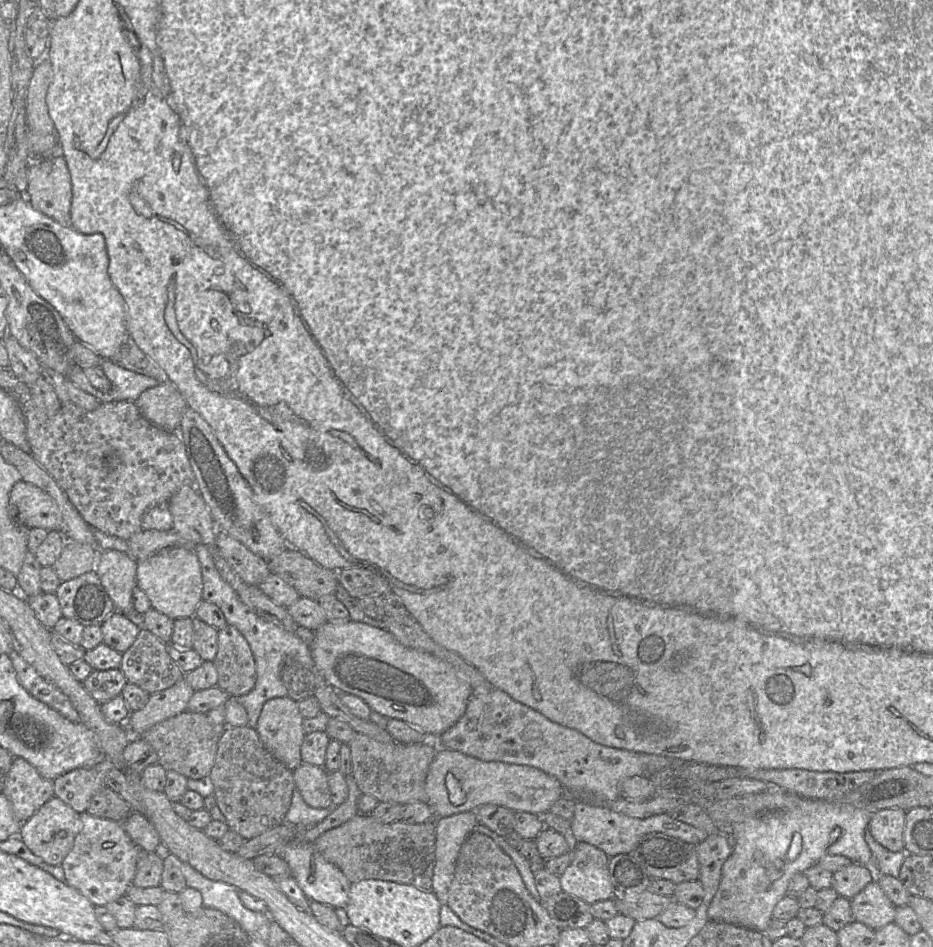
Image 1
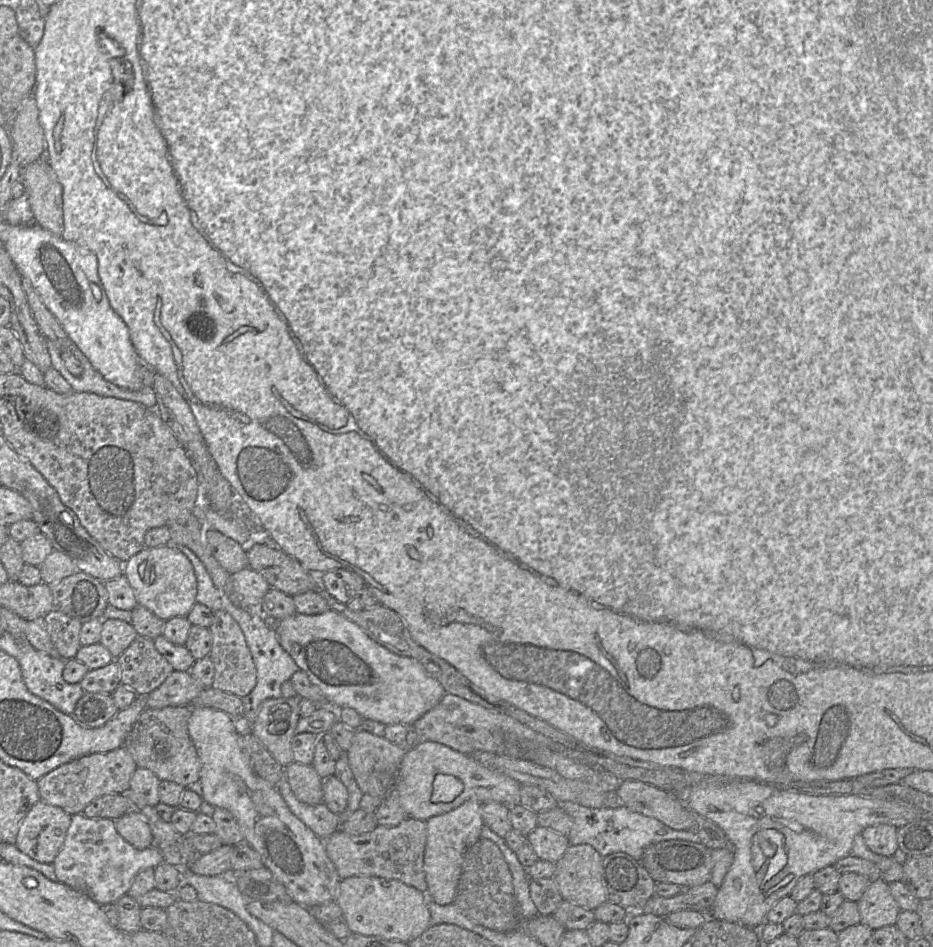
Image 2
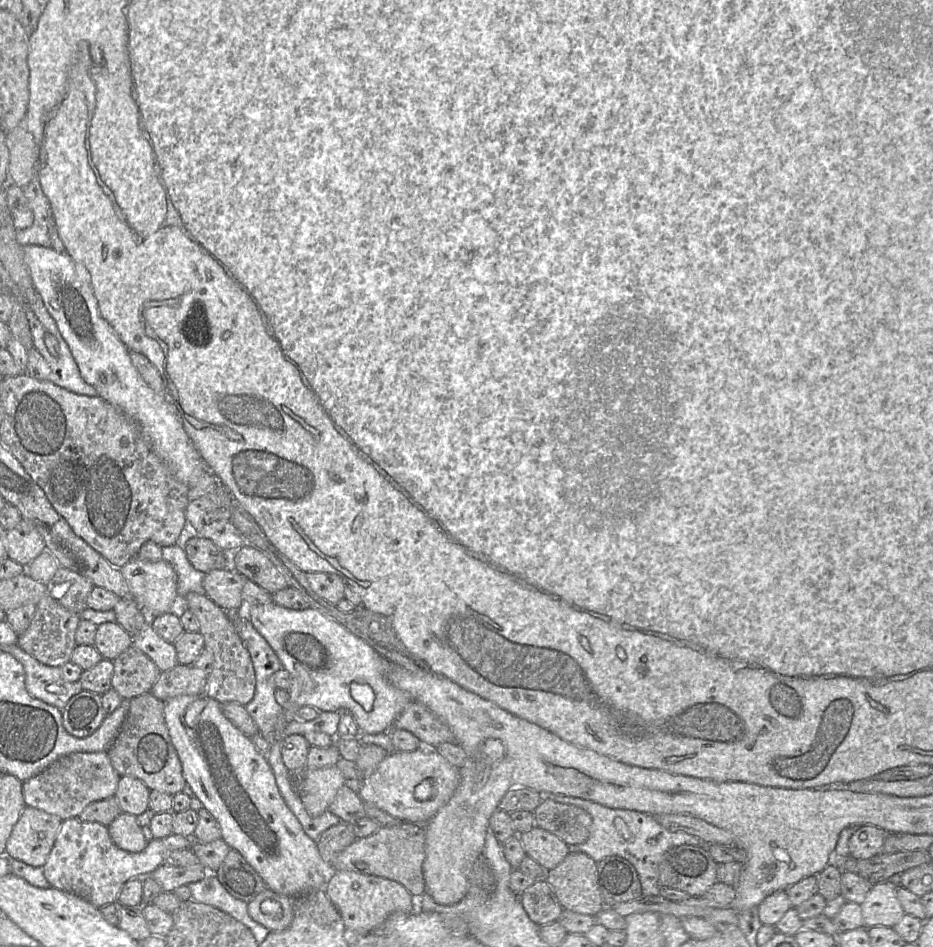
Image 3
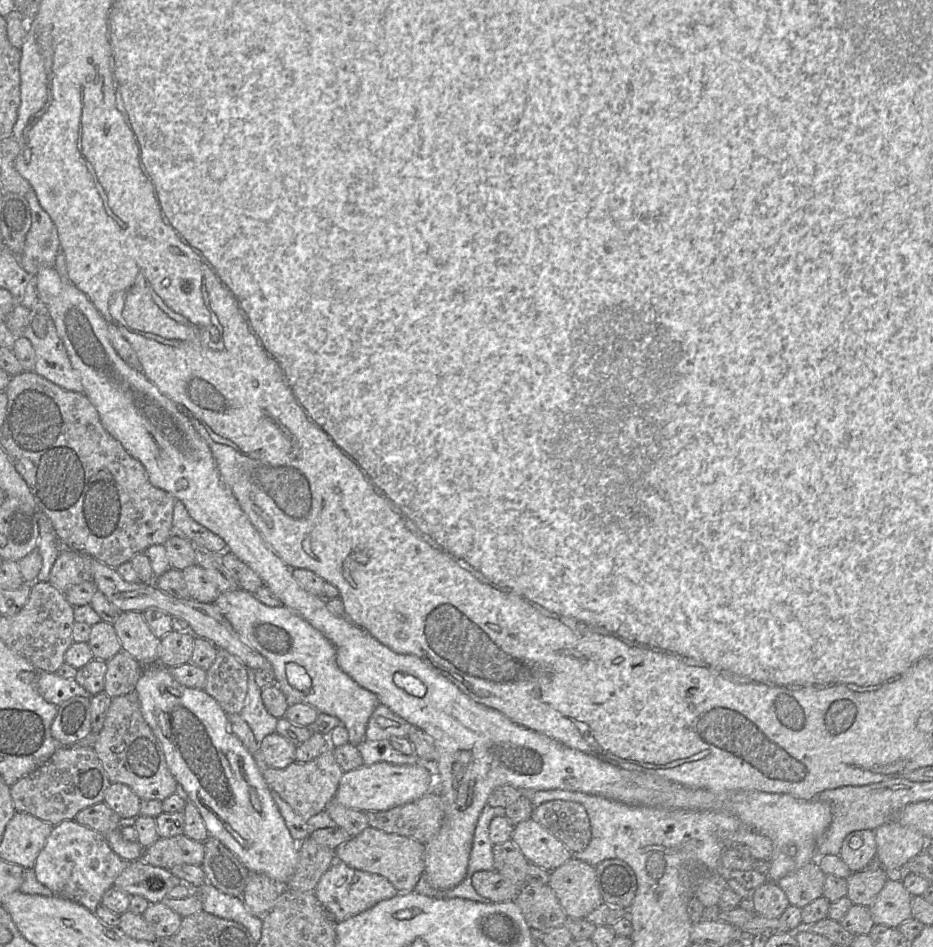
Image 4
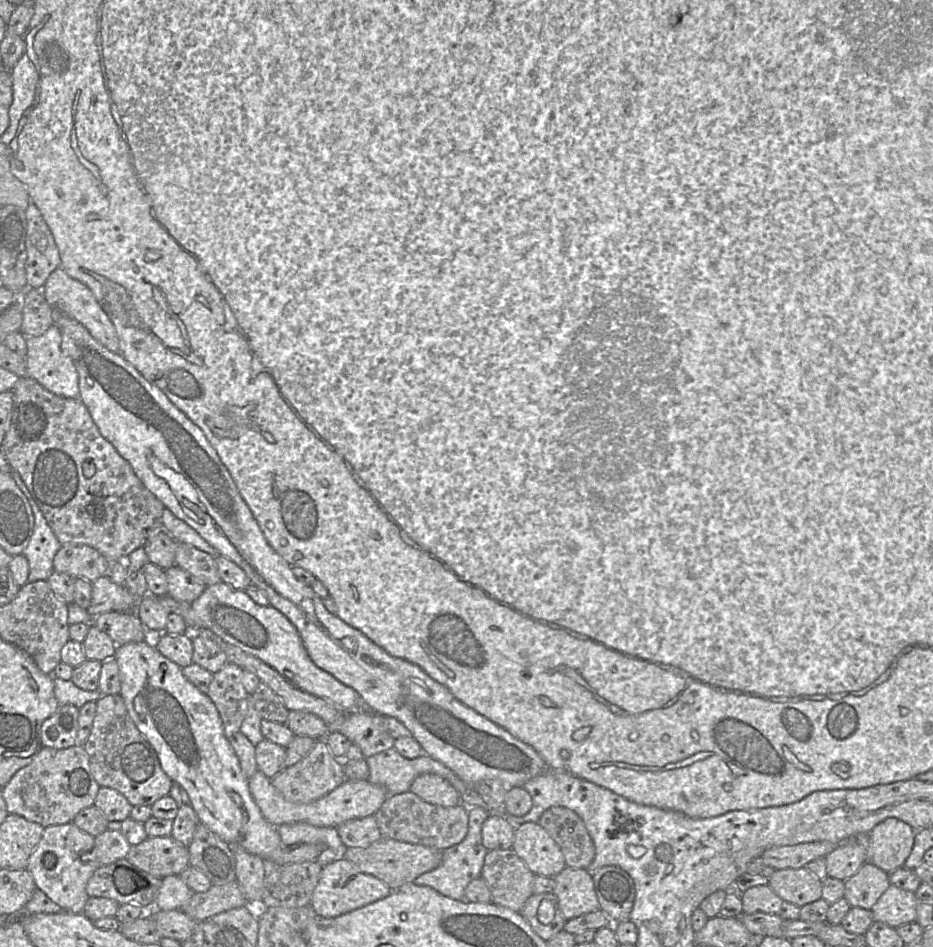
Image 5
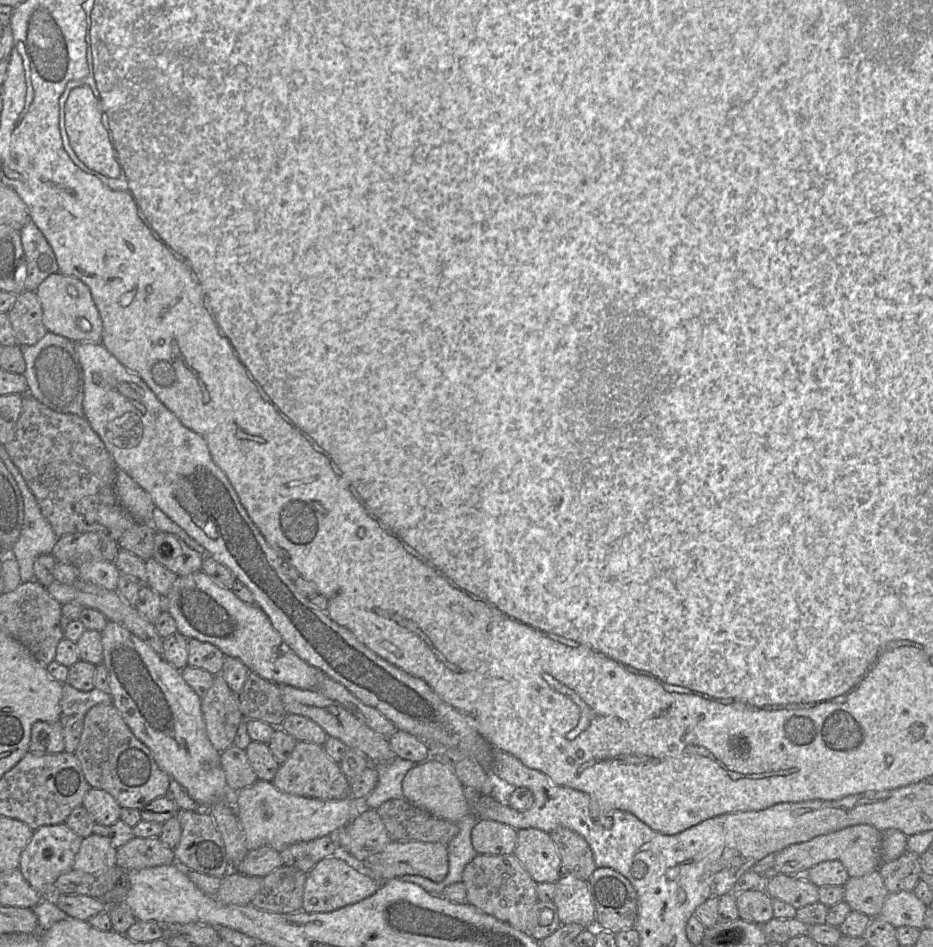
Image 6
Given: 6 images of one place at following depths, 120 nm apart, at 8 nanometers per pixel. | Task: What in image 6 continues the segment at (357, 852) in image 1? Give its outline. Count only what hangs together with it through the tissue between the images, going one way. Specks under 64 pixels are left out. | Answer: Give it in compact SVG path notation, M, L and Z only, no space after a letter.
M389 842L382 851L360 863L360 868L379 883L404 875L418 875L433 882L444 880L448 873L448 844L442 842Z

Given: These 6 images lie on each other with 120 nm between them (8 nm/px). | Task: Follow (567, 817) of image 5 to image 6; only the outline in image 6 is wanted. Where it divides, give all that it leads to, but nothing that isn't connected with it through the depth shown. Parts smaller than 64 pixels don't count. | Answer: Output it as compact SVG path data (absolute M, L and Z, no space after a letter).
M558 828L550 836L561 858L562 875L570 874L588 881L596 866L593 853L586 840L567 828Z

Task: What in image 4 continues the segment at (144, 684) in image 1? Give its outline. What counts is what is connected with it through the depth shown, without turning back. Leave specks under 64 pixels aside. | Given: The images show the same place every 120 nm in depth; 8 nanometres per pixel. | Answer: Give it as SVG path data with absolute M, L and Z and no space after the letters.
M123 650L106 663L103 692L111 698L133 692L144 666Z

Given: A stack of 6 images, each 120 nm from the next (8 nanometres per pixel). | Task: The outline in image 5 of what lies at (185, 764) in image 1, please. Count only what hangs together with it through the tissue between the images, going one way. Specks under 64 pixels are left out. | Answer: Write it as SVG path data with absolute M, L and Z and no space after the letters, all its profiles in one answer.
M119 694L102 695L96 701L91 731L82 745L100 787L117 790L132 806L151 806L169 794L174 782L163 771L153 746L137 729Z

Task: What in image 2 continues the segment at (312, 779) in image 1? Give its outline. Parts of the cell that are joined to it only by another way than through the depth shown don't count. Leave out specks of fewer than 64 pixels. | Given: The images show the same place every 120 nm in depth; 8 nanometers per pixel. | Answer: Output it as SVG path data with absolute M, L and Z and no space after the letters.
M292 762L285 767L285 776L297 799L310 805L323 802L324 779L312 765Z

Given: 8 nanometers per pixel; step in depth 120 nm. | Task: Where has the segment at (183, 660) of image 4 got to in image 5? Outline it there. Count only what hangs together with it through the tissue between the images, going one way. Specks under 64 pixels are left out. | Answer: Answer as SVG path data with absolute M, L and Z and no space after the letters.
M161 633L154 639L154 646L164 657L181 668L193 662L193 635L190 633L179 635Z

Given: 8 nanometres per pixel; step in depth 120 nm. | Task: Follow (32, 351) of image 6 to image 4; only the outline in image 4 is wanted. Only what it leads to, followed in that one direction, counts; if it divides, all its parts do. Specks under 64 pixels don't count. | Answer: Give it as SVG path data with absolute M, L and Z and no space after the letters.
M50 318L43 338L37 337L30 325L22 336L31 342L35 351L33 372L65 390L84 394L81 378L72 367L64 343Z

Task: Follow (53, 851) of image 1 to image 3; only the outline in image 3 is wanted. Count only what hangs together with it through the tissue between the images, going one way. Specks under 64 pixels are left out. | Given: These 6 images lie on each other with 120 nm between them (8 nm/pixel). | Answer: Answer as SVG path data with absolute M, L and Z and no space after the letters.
M26 806L7 840L4 855L33 867L43 867L62 821L58 816Z

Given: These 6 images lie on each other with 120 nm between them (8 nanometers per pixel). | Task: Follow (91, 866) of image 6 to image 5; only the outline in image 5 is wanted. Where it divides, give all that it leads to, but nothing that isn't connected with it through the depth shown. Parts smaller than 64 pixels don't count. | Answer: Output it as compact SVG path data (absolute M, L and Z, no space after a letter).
M107 829L94 838L92 850L82 856L81 860L99 862L99 866L105 866L124 859L131 847L125 836L119 830Z

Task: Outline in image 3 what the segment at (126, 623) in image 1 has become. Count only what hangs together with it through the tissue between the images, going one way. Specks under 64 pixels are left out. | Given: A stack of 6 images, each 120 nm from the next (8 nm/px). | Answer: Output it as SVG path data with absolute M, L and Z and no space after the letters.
M116 621L97 626L93 646L106 660L113 661L132 645L132 635L126 632Z

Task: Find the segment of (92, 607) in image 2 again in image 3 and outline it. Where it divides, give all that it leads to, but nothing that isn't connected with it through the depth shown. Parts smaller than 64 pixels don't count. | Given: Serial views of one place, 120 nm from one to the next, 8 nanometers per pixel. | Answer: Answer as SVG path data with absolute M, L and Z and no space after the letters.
M60 567L47 584L47 594L65 609L81 614L87 609L87 599L94 584L86 577Z

